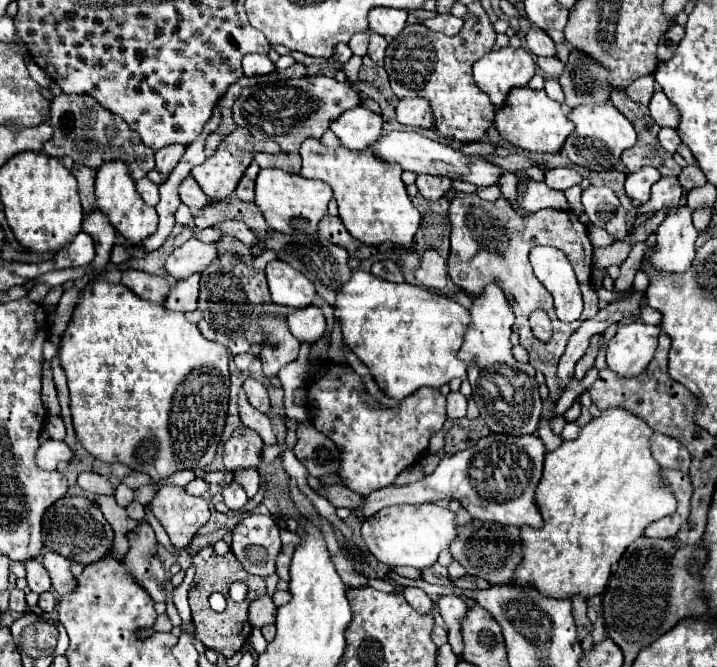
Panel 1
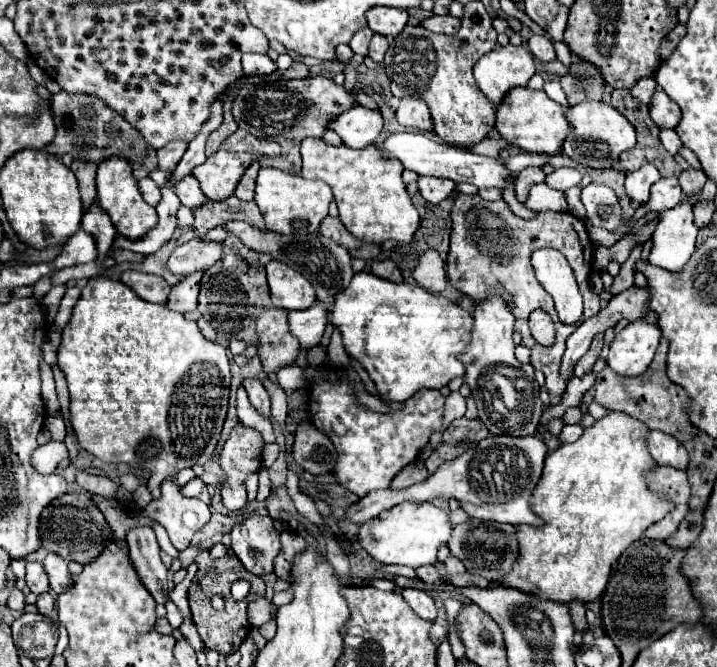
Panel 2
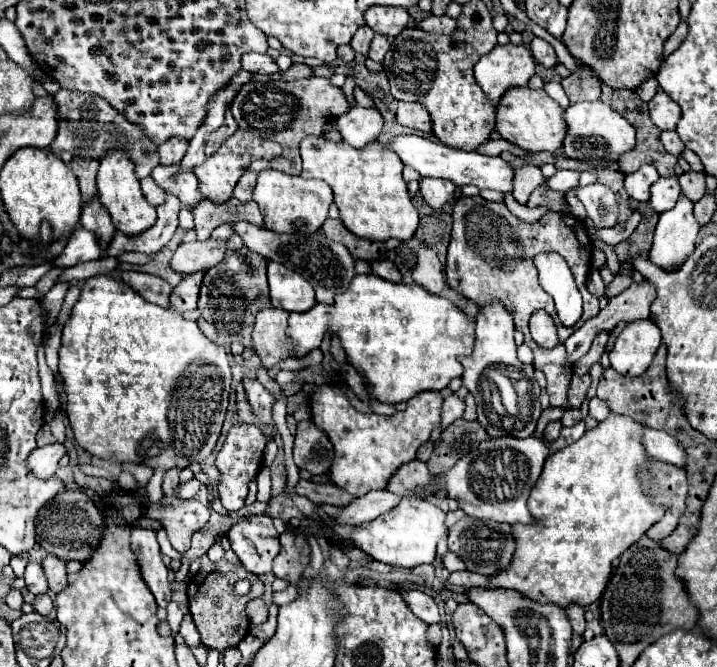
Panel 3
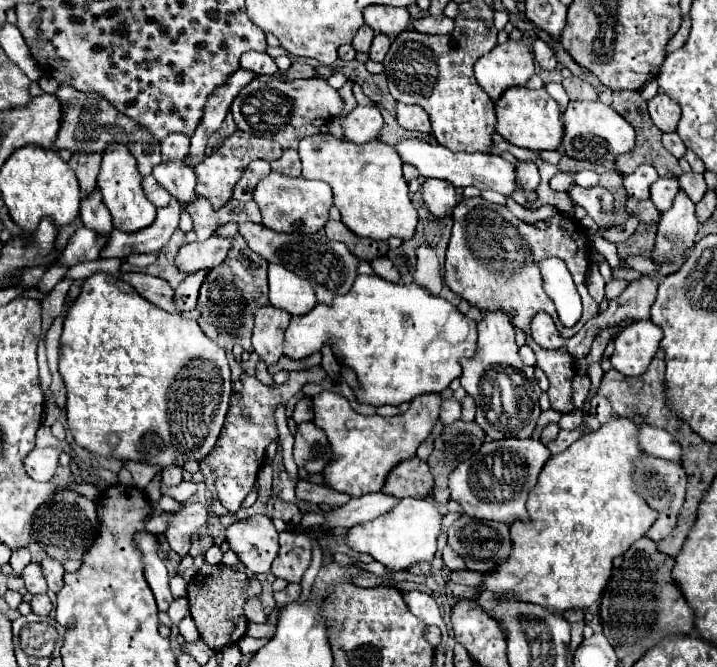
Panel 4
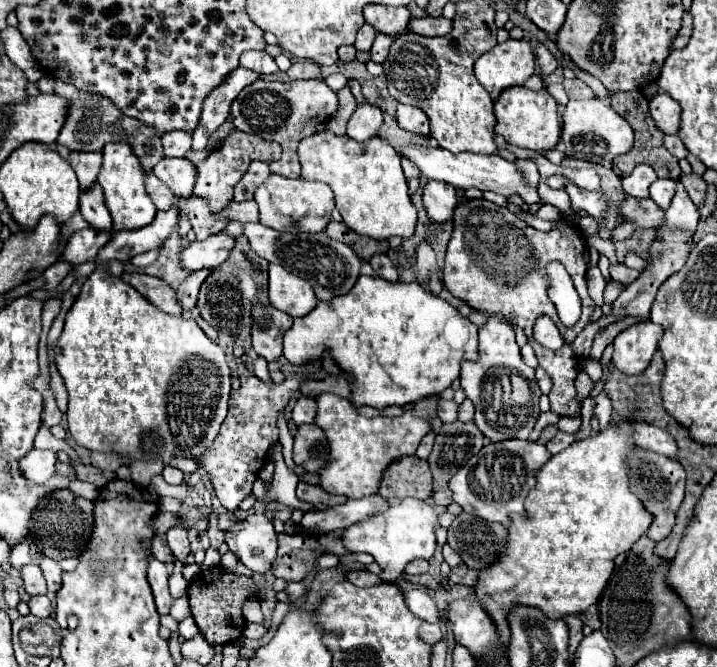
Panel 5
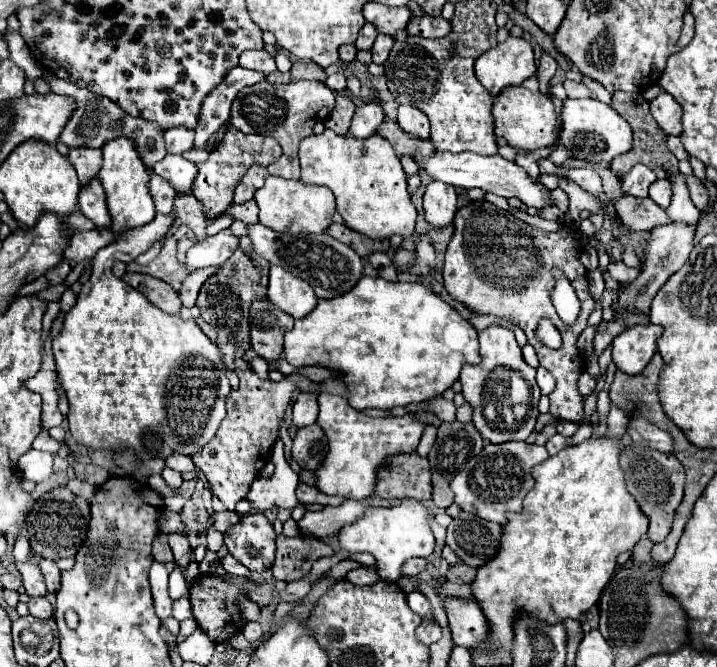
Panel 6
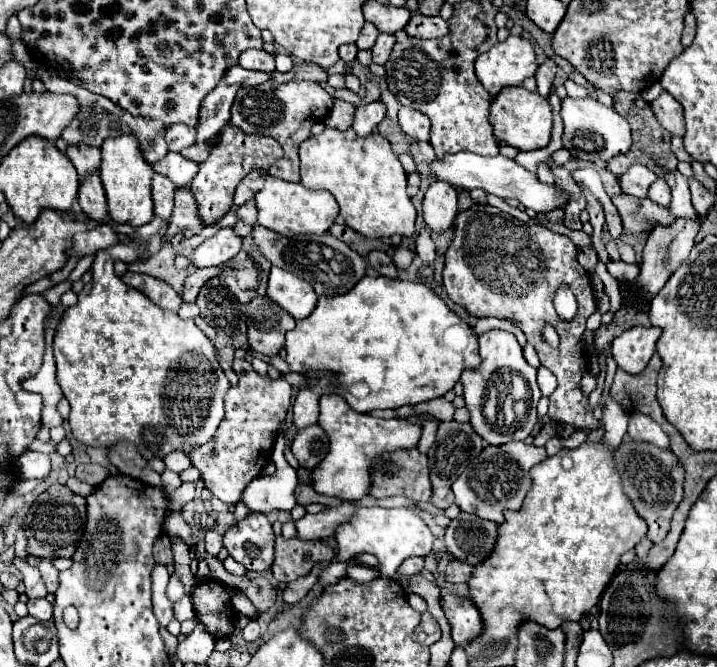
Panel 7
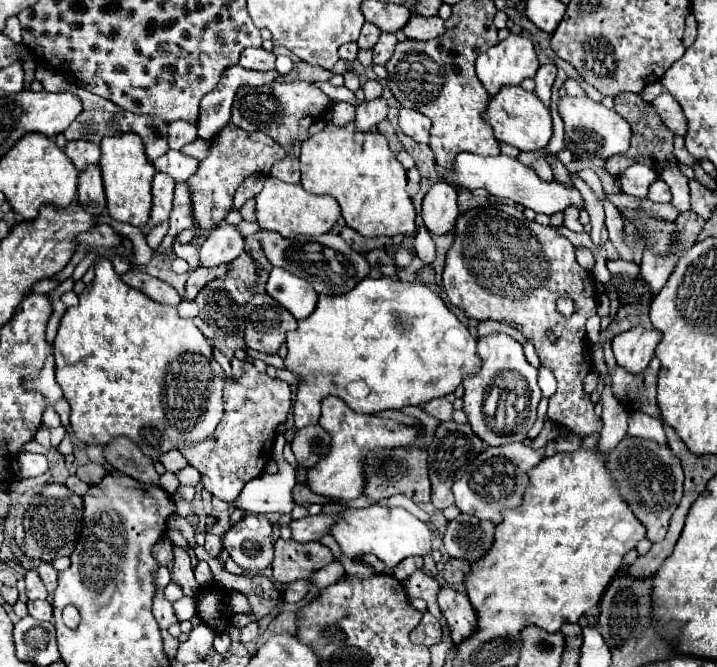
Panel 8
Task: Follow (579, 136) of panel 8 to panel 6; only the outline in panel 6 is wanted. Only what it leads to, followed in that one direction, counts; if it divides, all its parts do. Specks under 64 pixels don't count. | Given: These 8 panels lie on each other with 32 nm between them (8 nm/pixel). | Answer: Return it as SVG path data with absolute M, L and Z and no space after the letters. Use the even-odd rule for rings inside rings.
M568 98L562 106L562 136L560 142L572 158L588 160L592 164L608 166L614 156L624 154L632 148L632 130L630 124L608 104L602 104L594 98L572 100Z

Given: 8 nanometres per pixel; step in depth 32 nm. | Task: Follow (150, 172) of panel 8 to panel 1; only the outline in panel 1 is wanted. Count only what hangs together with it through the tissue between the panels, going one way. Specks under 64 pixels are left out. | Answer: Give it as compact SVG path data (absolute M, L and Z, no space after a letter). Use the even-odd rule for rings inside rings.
M122 160L104 162L96 170L96 208L102 210L110 218L110 224L118 230L118 234L122 234L132 244L140 244L158 226L156 210L140 198L140 194L136 192L136 184L130 176L130 170Z

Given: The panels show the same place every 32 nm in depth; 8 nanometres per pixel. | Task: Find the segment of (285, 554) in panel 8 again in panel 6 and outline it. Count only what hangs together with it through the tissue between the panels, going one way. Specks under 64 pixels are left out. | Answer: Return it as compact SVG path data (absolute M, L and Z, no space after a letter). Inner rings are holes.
M280 534L276 538L276 560L272 564L272 574L276 580L292 582L306 576L312 564L324 556L332 556L334 550L318 538L286 538Z

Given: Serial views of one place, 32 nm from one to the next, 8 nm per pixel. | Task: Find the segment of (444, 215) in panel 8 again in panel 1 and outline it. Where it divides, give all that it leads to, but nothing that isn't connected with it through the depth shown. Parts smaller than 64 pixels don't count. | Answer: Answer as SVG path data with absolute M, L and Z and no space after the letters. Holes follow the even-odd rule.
M418 176L416 186L426 200L436 202L436 200L448 196L448 192L452 190L452 180L440 178L440 176Z

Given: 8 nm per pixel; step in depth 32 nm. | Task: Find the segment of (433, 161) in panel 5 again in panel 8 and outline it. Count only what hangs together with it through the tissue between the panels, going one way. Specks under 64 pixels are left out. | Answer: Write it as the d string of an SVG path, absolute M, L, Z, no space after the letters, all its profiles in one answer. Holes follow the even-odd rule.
M462 152L462 154L458 154L452 170L444 170L440 166L436 166L436 170L454 186L468 188L468 190L484 188L492 196L508 198L514 204L522 204L524 208L534 210L536 214L552 216L556 212L564 212L570 206L574 206L578 210L584 208L584 200L582 200L580 192L574 186L566 186L566 184L560 184L556 180L544 182L544 180L540 180L540 176L532 168L524 166L520 160L510 158L510 156L502 156L500 154L500 156L494 156L494 158L484 158L484 156Z

